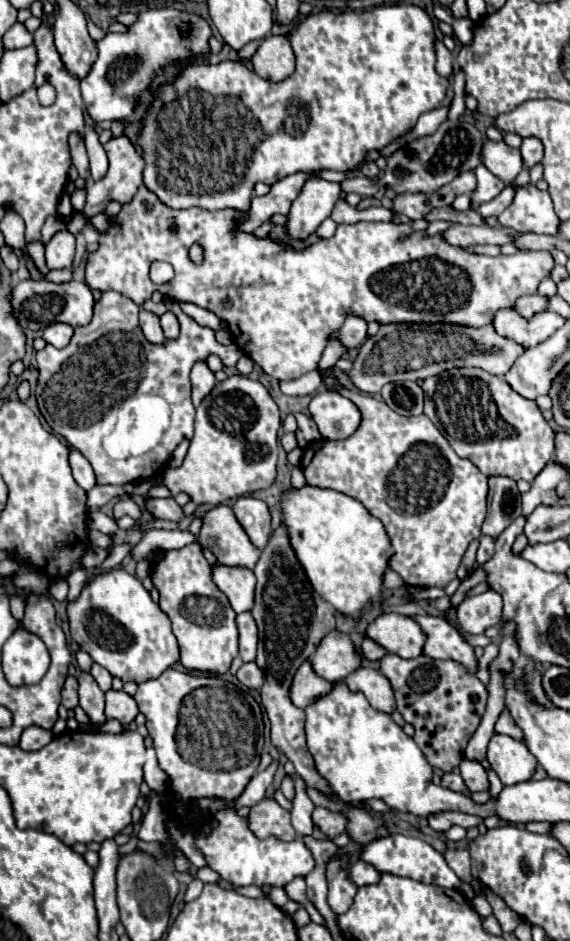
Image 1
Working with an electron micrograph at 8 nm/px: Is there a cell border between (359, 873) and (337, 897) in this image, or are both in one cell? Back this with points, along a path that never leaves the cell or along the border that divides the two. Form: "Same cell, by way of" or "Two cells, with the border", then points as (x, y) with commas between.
Two cells, with the border (352, 861), (351, 866), (349, 866), (349, 880), (352, 880), (353, 884), (359, 886)

